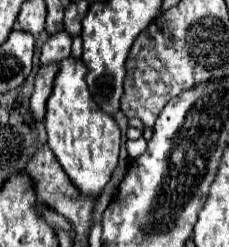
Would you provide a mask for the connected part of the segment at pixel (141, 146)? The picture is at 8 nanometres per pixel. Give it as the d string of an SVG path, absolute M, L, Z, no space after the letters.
M140 137L137 140L126 142L126 150L128 156L135 160L138 156L142 155L147 148L147 142L143 137Z

